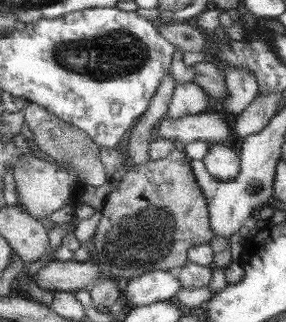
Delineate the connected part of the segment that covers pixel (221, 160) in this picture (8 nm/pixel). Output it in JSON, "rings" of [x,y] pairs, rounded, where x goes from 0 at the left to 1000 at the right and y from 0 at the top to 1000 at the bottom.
{"rings":[[[734,450],[706,500],[738,553],[759,559],[808,562],[839,534],[836,478],[825,450]]]}

